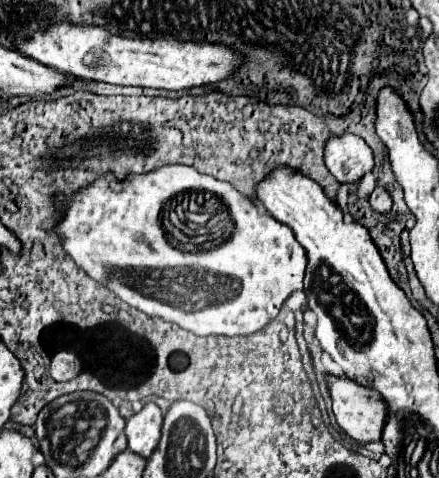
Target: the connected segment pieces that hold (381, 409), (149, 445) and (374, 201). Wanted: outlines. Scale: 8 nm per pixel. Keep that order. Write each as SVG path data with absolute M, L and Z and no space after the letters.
M328 376L328 388L332 394L332 410L336 416L338 426L354 440L366 442L380 442L382 430L384 430L384 418L386 418L386 404L382 396L374 388L364 388L348 378L336 378Z
M148 402L138 414L130 416L126 420L126 436L128 436L130 452L148 458L156 450L156 444L160 442L162 420L164 418L160 408L152 402Z
M376 186L374 192L370 194L370 206L376 210L376 212L388 212L390 206L392 206L392 196L388 190L384 190L384 186Z

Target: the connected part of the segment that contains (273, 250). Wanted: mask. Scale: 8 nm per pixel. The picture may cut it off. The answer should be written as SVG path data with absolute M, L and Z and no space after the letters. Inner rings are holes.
M168 164L168 166L162 166L162 168L148 172L148 174L128 176L124 182L118 182L112 174L98 178L94 184L90 184L88 188L80 190L72 196L72 202L64 210L64 218L56 226L56 232L62 238L62 246L68 252L68 256L72 256L72 260L90 278L94 278L96 282L110 288L110 292L114 292L126 304L142 310L144 314L160 316L166 322L178 324L182 328L194 332L196 336L212 336L212 334L246 336L246 334L254 334L256 330L264 328L270 320L274 320L278 316L284 300L294 290L302 290L302 278L304 278L304 270L306 270L306 264L308 264L304 248L300 246L294 232L286 224L280 224L268 212L256 208L250 198L240 196L240 192L234 190L228 182L216 180L212 176L204 176L204 174L200 174L194 168L184 166L184 164Z

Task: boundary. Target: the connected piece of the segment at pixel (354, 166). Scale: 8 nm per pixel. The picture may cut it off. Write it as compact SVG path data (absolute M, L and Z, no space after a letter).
M354 134L330 138L326 144L326 166L340 184L352 184L372 172L374 156L370 146Z

